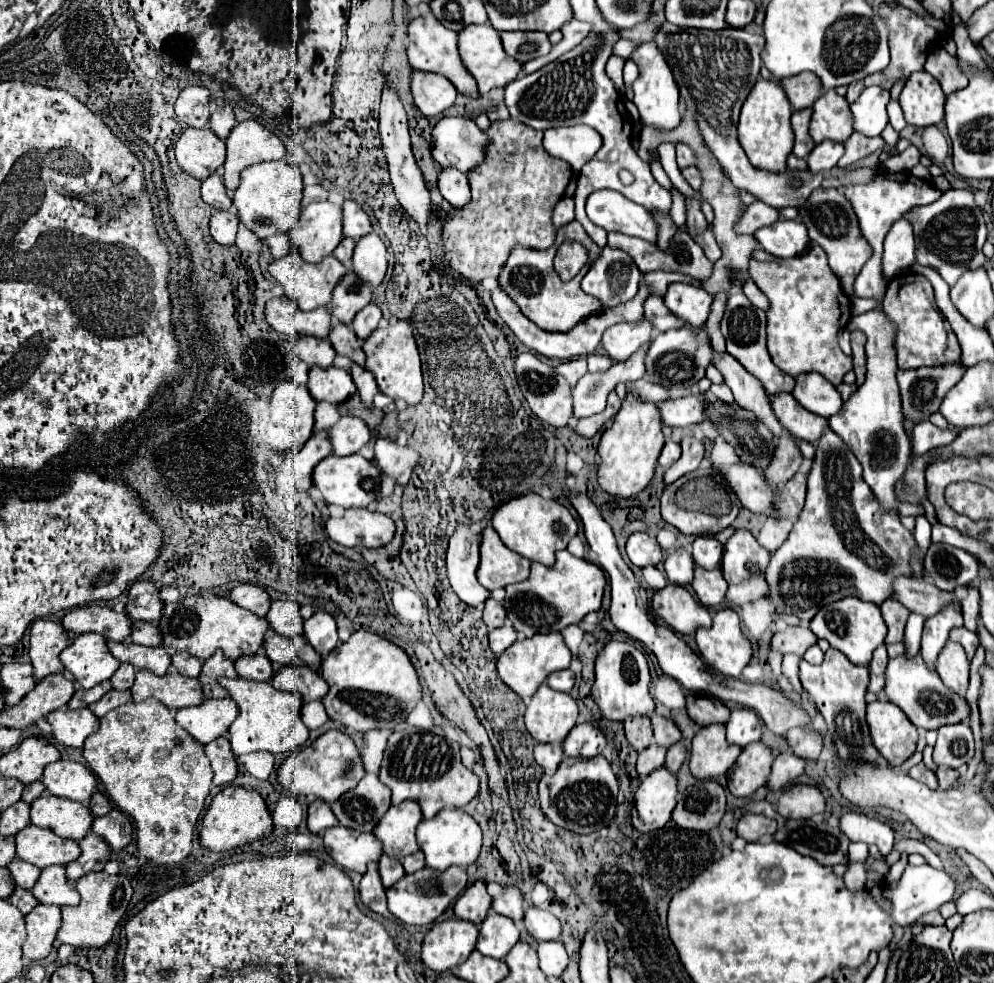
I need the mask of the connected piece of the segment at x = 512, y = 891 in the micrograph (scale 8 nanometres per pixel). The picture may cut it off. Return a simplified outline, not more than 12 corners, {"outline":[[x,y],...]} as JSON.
{"outline":[[506,886],[492,910],[522,922],[524,896],[516,886]]}

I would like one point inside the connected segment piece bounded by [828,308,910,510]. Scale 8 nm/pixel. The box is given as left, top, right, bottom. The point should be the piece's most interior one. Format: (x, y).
(870, 423)

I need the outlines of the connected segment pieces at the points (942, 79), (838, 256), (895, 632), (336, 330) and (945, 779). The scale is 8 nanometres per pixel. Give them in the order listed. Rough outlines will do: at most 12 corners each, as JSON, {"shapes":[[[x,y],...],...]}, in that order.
{"shapes":[[[930,50],[924,68],[946,96],[968,86],[956,58]],[[818,188],[798,220],[850,296],[870,260],[840,190]],[[886,600],[882,616],[888,626],[886,644],[904,640],[906,610],[898,600]],[[336,322],[330,342],[340,356],[364,366],[362,342]],[[938,768],[935,774],[939,788],[955,787],[958,770]]]}

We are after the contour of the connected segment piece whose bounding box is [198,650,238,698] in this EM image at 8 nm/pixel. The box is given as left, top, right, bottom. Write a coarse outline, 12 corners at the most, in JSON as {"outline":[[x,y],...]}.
{"outline":[[220,650],[198,676],[204,698],[226,698],[218,678],[236,678],[234,662]]}

